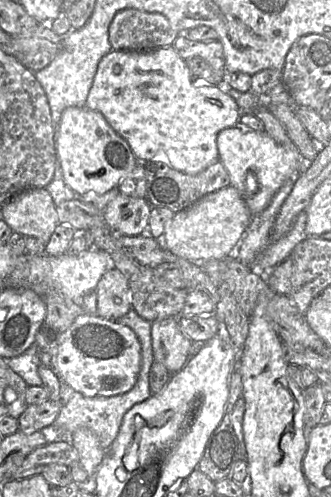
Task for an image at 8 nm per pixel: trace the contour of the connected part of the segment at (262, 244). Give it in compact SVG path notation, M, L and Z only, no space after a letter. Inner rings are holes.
M292 177L286 181L279 190L274 194L269 205L260 213L252 215L251 221L246 229L246 232L240 241L237 249L233 252L235 257L242 263L250 266L252 270L257 270L260 275L265 275L276 267L279 263L287 259L294 247L303 241L306 237L306 222L307 213L305 209L298 215L292 229L281 239L272 242L270 239L270 232L274 224L275 218L284 203L285 199L288 197L293 189L293 184L297 177Z

